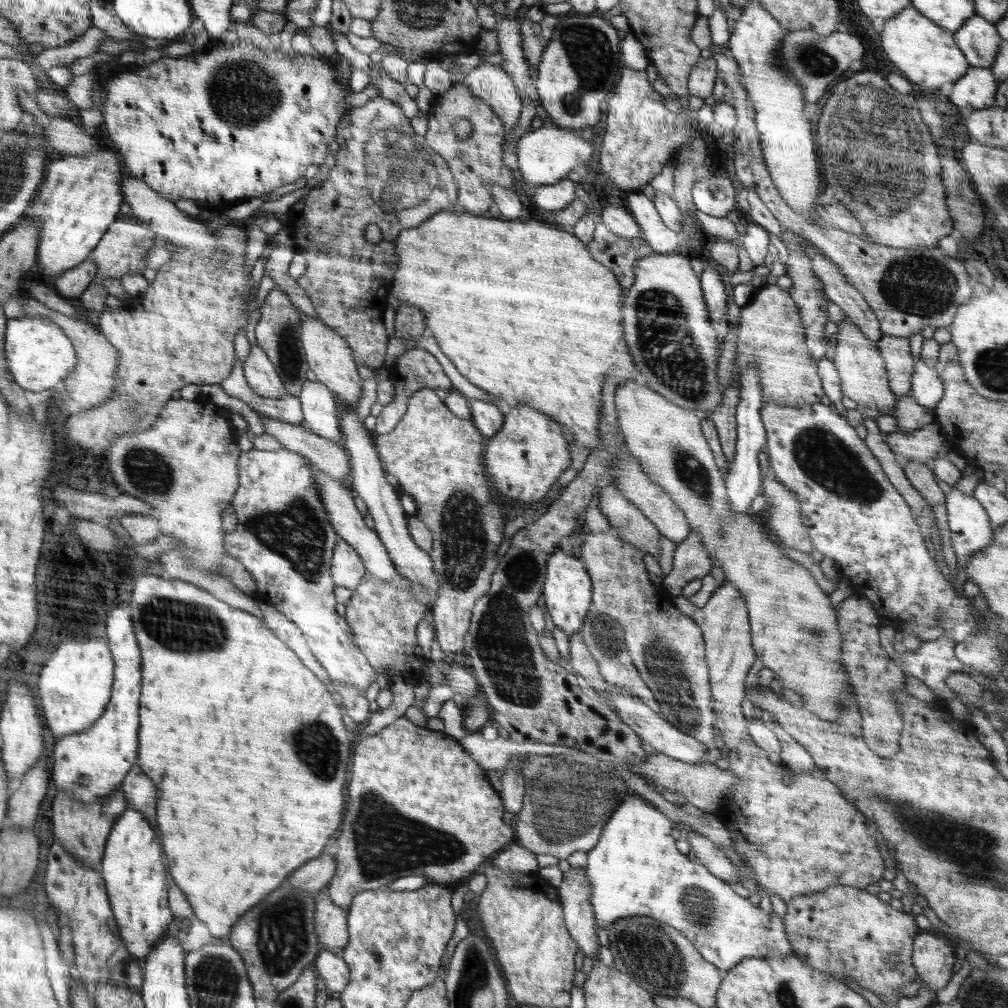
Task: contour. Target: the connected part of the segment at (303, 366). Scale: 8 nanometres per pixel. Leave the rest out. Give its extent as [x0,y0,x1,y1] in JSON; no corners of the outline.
[255,287,309,397]

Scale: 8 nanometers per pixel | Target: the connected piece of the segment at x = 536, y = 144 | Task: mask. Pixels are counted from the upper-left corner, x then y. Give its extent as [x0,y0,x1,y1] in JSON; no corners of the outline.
[517,124,593,188]

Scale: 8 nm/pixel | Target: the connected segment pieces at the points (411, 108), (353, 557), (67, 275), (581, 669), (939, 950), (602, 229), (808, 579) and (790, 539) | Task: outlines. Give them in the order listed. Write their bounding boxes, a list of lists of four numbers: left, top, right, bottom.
[[369,64,419,119],[330,538,368,590],[55,259,98,300],[568,633,609,697],[912,932,955,991],[587,224,655,300],[614,382,850,722],[761,474,814,554]]

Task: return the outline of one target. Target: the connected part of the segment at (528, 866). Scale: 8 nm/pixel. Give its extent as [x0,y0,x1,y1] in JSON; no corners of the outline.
[492,842,539,873]

